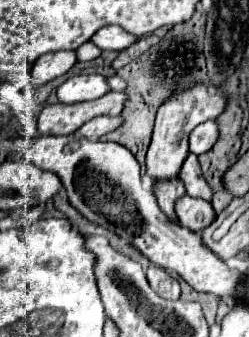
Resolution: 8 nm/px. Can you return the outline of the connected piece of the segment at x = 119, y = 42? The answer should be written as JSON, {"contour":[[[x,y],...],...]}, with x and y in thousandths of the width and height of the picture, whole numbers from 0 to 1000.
{"contour":[[[458,74],[410,80],[369,110],[369,128],[394,134],[410,151],[498,151],[498,145],[514,145],[546,122],[554,122],[546,104],[530,104],[530,98],[514,104],[498,86],[458,80]]]}

